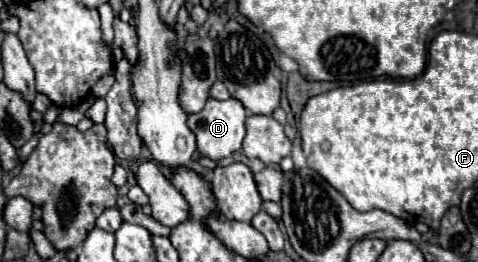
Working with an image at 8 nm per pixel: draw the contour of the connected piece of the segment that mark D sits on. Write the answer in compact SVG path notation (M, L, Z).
M210 98L198 114L188 116L188 128L196 136L198 152L202 156L212 158L212 160L220 160L220 158L228 158L230 154L242 150L242 140L244 140L244 134L246 134L244 120L246 120L246 110L234 98L224 100L224 102Z

